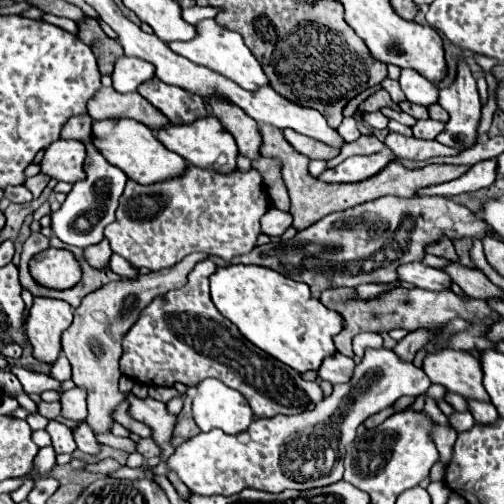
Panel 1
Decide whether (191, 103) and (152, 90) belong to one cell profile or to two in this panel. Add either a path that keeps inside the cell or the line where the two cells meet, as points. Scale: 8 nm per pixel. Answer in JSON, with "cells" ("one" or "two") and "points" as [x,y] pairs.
{"cells":"one","points":[[185,96],[172,101]]}

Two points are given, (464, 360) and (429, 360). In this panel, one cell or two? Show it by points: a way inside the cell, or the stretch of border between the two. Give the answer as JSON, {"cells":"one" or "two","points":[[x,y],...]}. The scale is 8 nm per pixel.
{"cells":"one","points":[[451,363]]}

